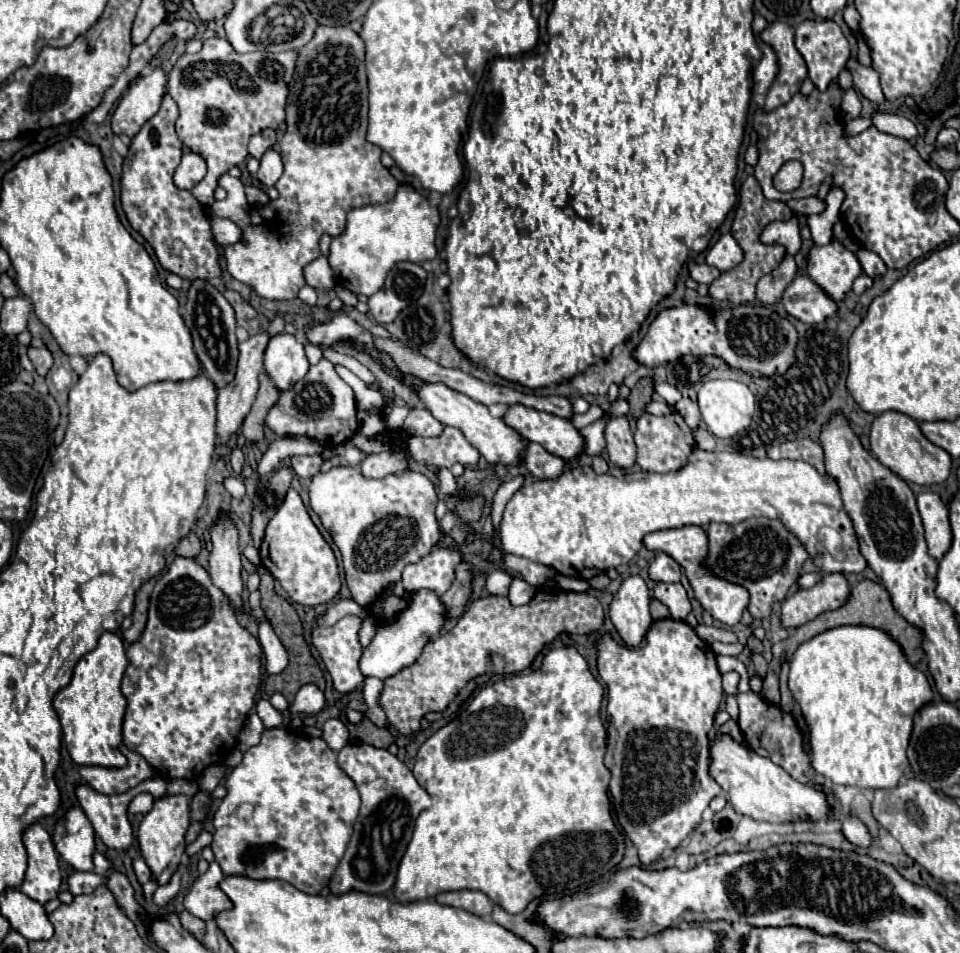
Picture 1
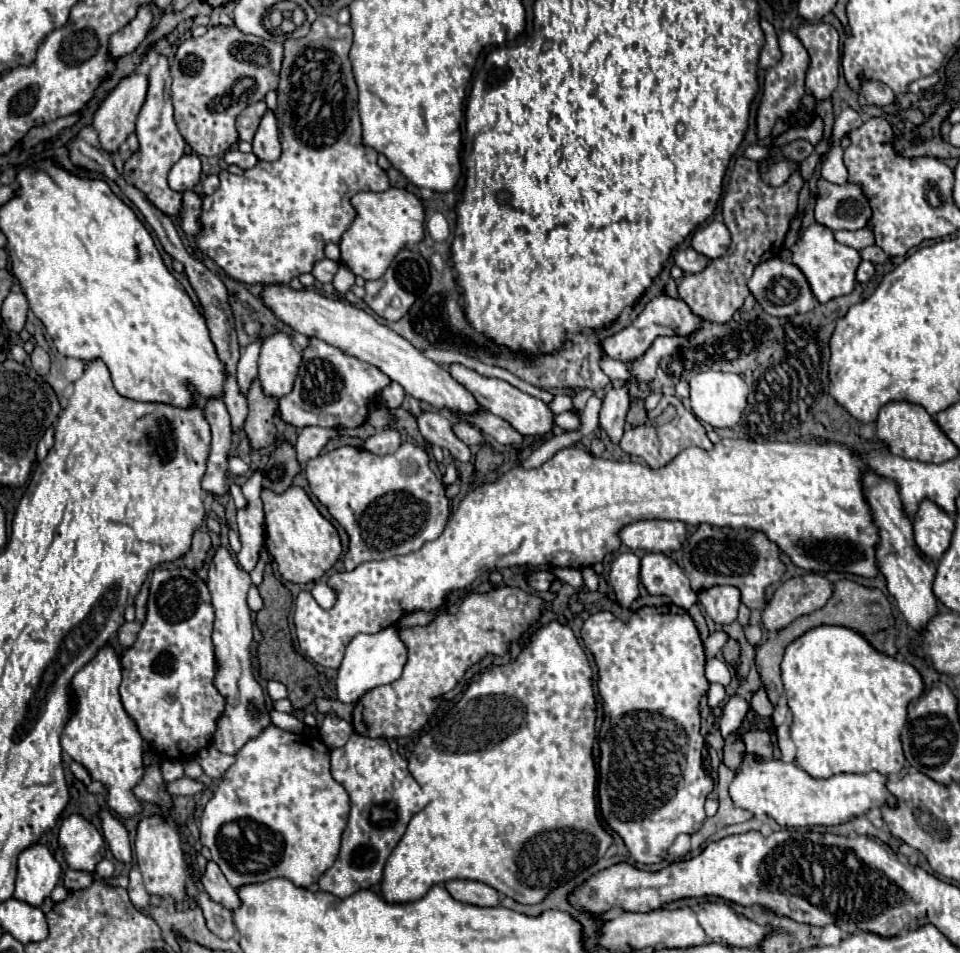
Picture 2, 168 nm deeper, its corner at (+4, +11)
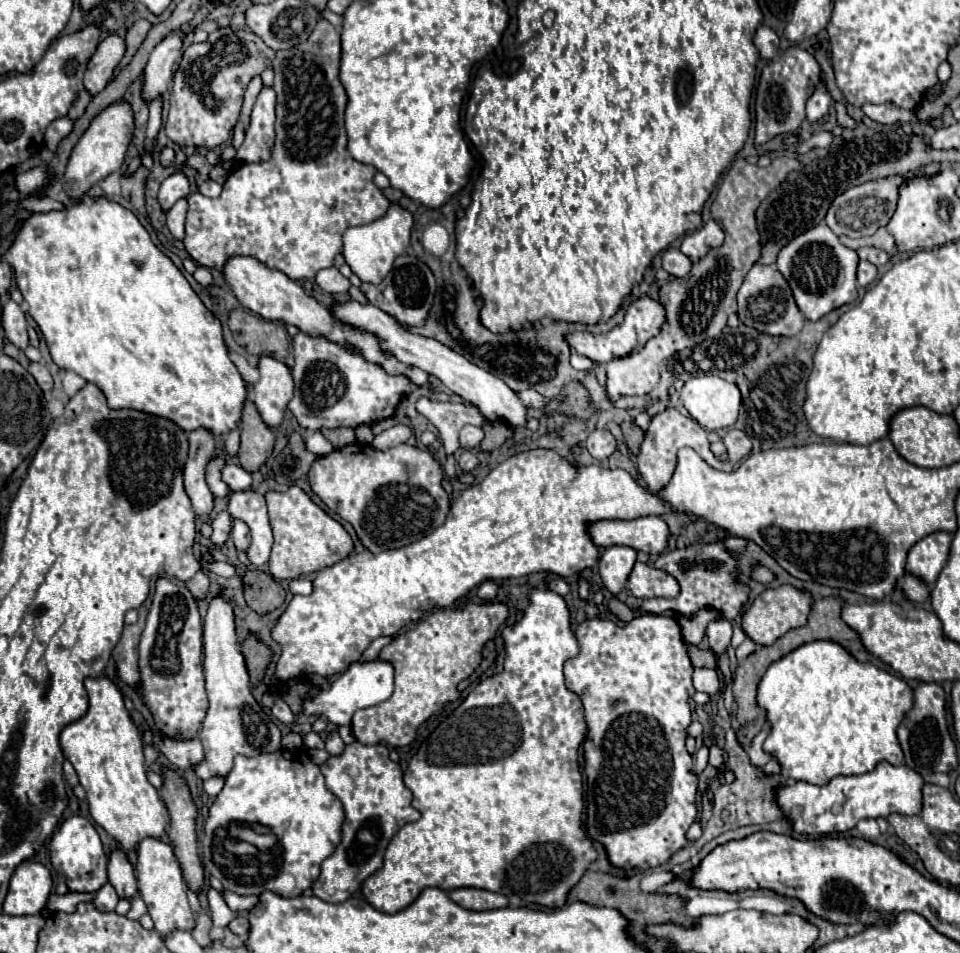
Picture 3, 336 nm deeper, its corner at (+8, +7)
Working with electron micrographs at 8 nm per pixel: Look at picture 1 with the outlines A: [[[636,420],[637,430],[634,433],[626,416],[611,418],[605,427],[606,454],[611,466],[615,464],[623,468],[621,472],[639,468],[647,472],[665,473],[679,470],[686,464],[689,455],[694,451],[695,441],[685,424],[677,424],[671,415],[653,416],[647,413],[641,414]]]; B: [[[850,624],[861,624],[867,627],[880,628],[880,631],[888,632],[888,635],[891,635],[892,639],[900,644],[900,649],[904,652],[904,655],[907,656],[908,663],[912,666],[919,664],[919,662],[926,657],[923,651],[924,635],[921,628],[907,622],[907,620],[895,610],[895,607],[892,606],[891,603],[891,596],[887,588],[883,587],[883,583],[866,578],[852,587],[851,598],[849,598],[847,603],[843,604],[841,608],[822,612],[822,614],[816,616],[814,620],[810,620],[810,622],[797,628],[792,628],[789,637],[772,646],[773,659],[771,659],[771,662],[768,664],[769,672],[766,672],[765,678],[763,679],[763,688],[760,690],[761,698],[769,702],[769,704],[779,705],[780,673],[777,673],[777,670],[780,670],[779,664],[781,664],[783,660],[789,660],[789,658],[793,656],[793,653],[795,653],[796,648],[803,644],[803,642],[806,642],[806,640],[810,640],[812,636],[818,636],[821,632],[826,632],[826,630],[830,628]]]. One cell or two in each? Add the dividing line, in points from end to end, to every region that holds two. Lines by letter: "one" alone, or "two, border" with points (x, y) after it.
A: two, border (634, 433), (635, 464), (637, 467)
B: one

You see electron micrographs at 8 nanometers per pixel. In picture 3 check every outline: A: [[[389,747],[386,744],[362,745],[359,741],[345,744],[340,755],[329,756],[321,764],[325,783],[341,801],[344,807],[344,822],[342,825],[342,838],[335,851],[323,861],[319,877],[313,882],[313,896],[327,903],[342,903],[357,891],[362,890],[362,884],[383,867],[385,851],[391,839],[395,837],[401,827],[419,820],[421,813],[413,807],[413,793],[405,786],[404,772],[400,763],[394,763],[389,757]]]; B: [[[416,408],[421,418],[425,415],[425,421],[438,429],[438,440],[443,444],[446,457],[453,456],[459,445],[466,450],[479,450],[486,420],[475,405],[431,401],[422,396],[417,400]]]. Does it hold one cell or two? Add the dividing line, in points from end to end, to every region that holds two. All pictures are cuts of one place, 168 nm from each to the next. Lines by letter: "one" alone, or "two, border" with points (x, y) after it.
A: one
B: two, border (481, 428), (474, 424), (465, 424), (458, 432), (457, 442), (459, 444)

